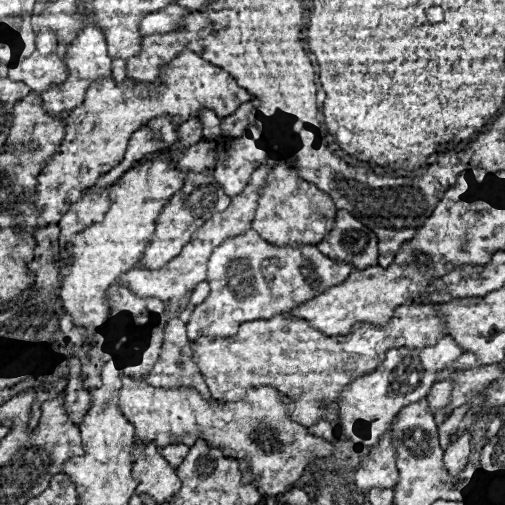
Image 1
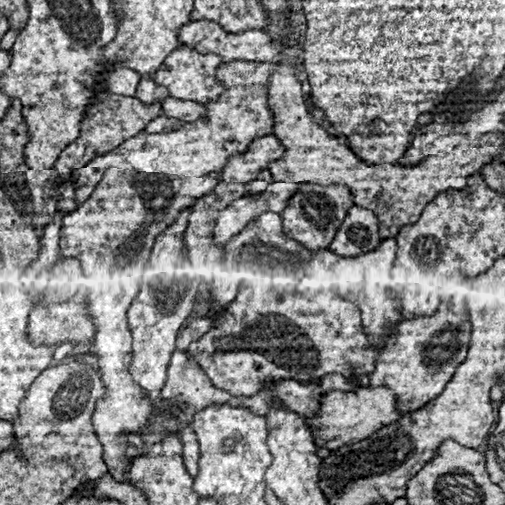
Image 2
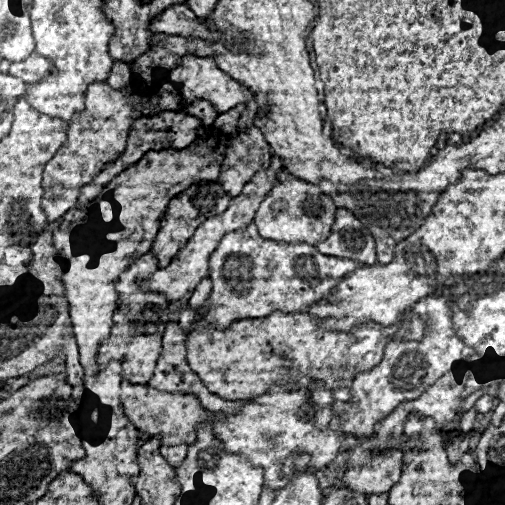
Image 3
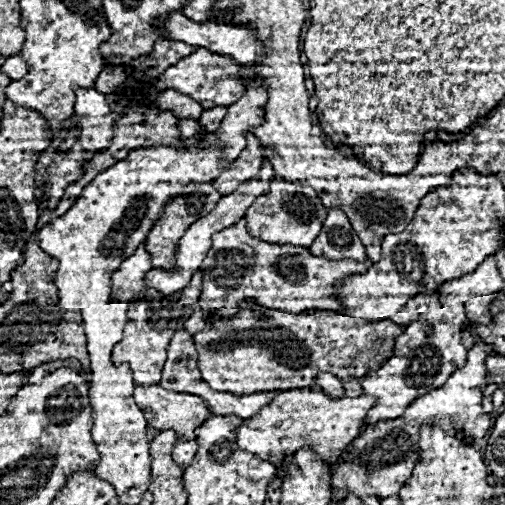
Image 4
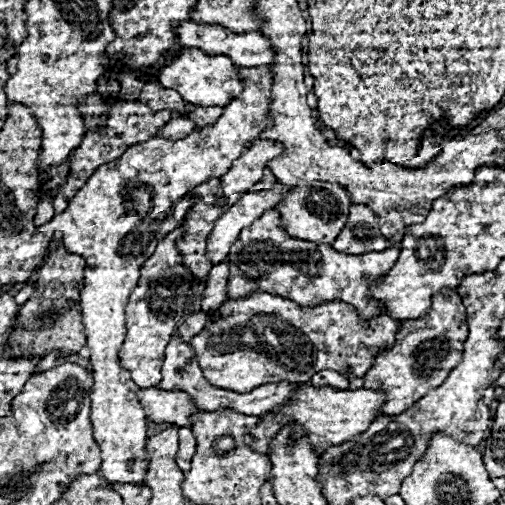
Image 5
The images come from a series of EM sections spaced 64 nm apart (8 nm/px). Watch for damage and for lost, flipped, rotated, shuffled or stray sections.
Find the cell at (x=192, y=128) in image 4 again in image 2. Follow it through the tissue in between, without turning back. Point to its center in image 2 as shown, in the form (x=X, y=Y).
(x=162, y=124)

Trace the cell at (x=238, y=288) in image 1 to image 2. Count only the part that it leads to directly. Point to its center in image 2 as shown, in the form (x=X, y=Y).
(x=258, y=258)

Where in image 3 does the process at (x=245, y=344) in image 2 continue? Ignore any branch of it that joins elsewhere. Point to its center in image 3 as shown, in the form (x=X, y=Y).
(x=289, y=350)

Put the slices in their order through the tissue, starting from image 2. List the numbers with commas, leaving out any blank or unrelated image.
2, 5, 4, 3, 1

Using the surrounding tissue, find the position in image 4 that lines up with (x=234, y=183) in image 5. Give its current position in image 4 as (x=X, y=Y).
(x=235, y=181)

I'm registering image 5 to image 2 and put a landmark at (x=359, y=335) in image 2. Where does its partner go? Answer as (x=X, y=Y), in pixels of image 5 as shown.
(x=354, y=333)

